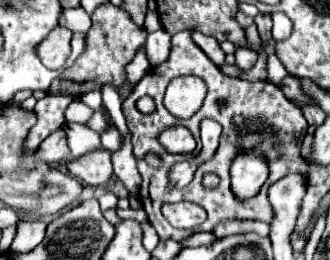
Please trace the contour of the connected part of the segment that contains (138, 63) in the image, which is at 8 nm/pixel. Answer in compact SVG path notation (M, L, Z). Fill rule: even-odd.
M139 52L139 54L133 58L133 62L125 66L125 82L123 82L123 84L133 86L133 84L137 84L147 72L149 72L149 62L147 62L145 54Z

